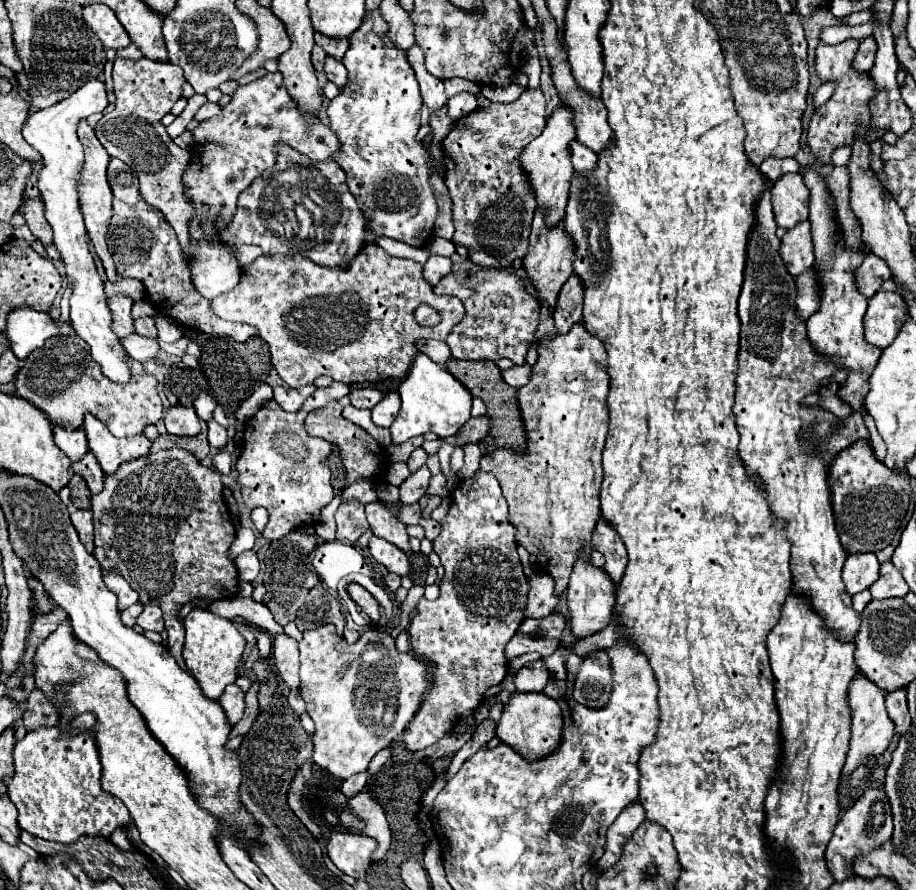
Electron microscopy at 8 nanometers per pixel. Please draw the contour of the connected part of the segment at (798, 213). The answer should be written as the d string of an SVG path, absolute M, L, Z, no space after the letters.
M787 173L773 183L771 203L775 209L777 225L791 229L809 217L809 189L801 173Z

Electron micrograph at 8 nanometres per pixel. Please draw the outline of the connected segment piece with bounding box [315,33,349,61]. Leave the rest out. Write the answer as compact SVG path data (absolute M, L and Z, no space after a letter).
M315 33L315 43L317 45L321 45L331 57L335 57L335 59L343 59L343 55L347 53L347 49L349 49L349 39L347 37L327 37L327 35L323 35L323 33Z

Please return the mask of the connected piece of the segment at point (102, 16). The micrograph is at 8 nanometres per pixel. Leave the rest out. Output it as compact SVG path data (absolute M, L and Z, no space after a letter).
M101 3L85 5L83 15L85 15L87 25L93 29L93 33L101 39L101 43L107 49L121 49L131 43L125 27L117 19L115 11L111 11L111 7L101 5Z

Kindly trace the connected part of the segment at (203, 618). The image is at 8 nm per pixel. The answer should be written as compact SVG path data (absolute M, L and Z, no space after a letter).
M201 607L191 609L183 625L185 625L185 647L183 647L185 663L191 675L197 679L203 695L209 699L217 699L229 683L235 683L239 675L237 663L239 663L239 657L243 655L245 639L229 619L213 615Z

